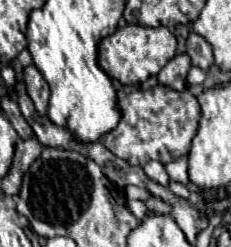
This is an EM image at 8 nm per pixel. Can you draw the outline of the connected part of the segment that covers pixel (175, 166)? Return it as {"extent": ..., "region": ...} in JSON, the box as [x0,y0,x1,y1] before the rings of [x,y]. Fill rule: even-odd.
{"extent":[165,157,191,187],"region":[[[179,157],[179,159],[171,161],[171,163],[167,163],[167,165],[165,165],[165,169],[167,169],[167,173],[169,173],[171,181],[183,183],[185,187],[189,187],[189,185],[191,185],[189,175],[187,175],[187,157]]]}

